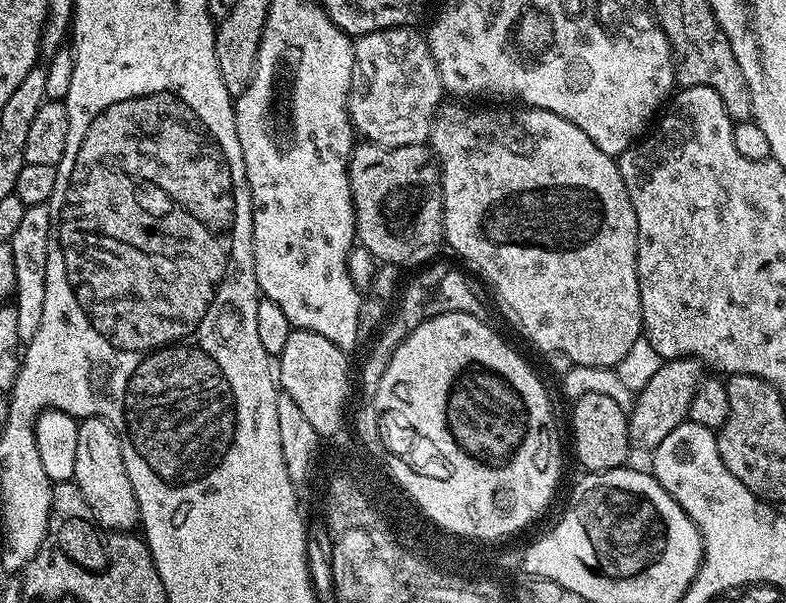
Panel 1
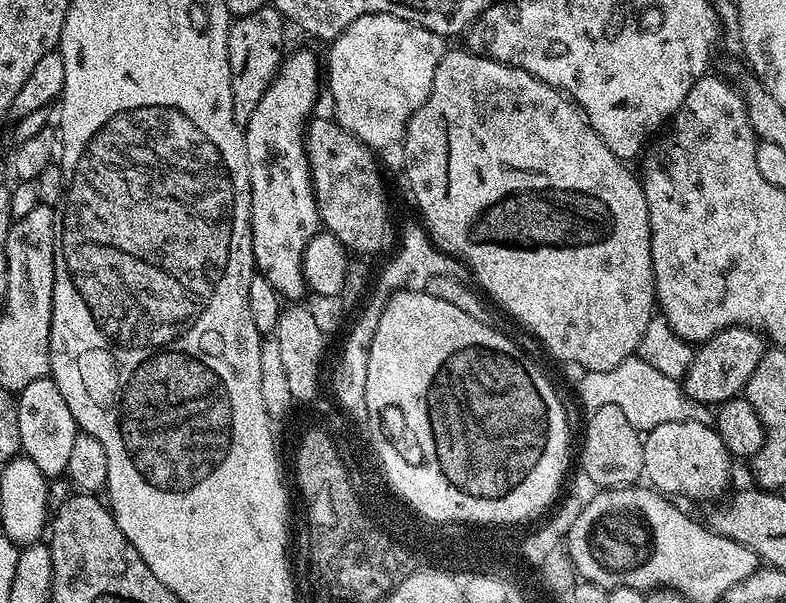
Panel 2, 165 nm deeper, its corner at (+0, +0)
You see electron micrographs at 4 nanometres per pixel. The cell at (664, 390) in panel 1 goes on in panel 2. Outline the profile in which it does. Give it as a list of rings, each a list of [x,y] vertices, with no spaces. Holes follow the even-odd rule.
[[[727,328],[714,334],[695,349],[682,379],[685,394],[697,403],[709,406],[719,406],[733,396],[741,395],[764,351],[765,337],[754,328]]]

